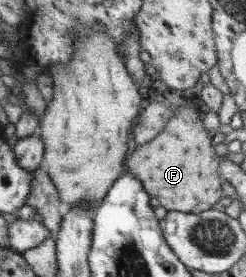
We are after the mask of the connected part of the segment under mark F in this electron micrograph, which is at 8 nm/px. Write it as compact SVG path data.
M189 102L186 107L177 104L174 117L167 121L162 133L146 145L135 146L125 165L127 172L138 173L137 178L149 194L168 212L202 213L212 209L225 195L224 181L220 179L220 157L214 151L198 109Z

